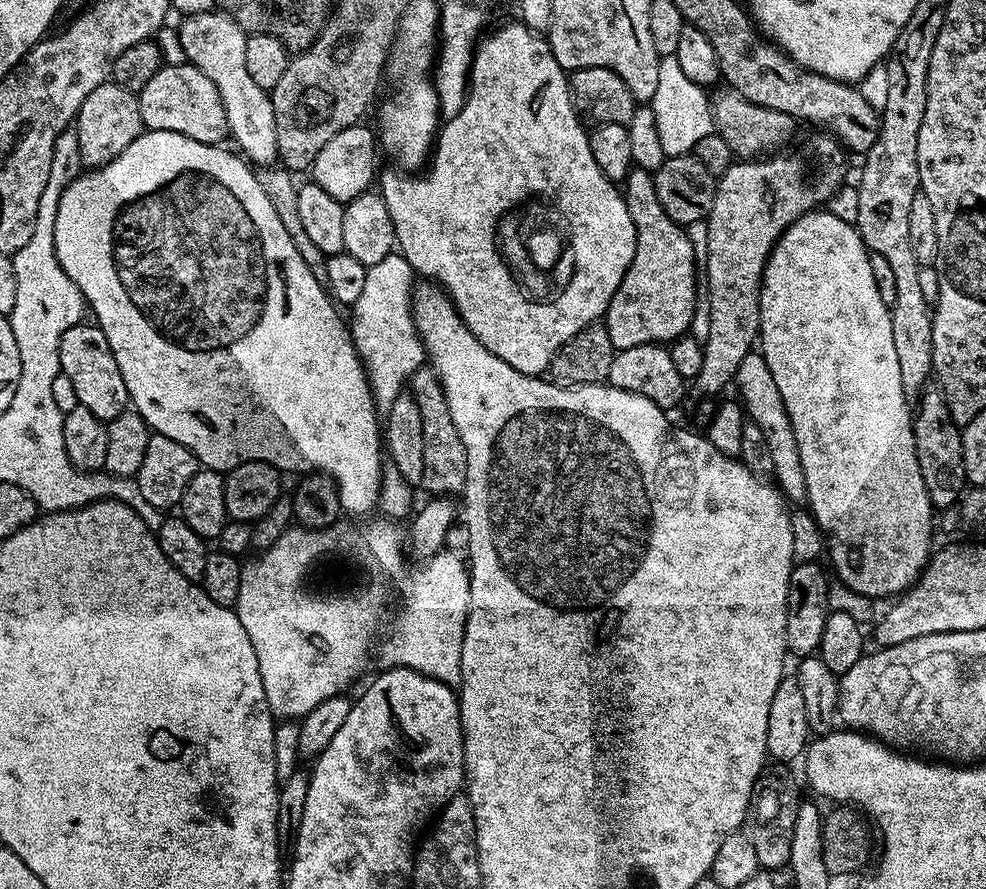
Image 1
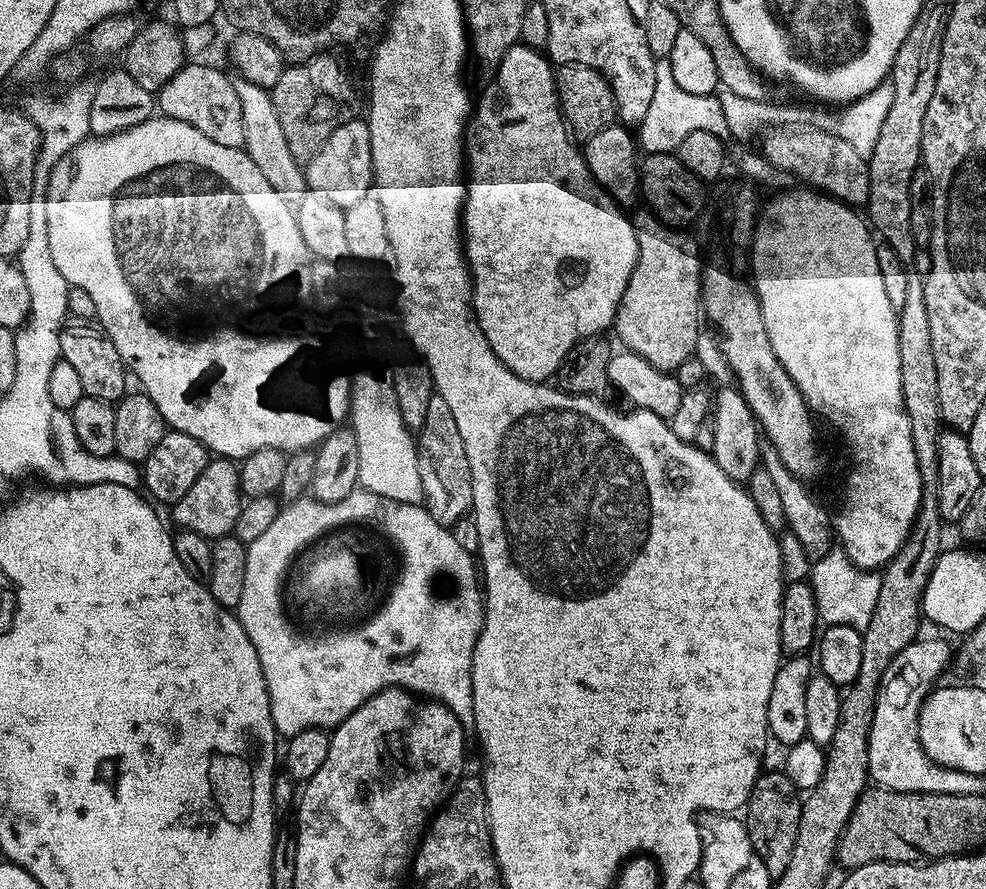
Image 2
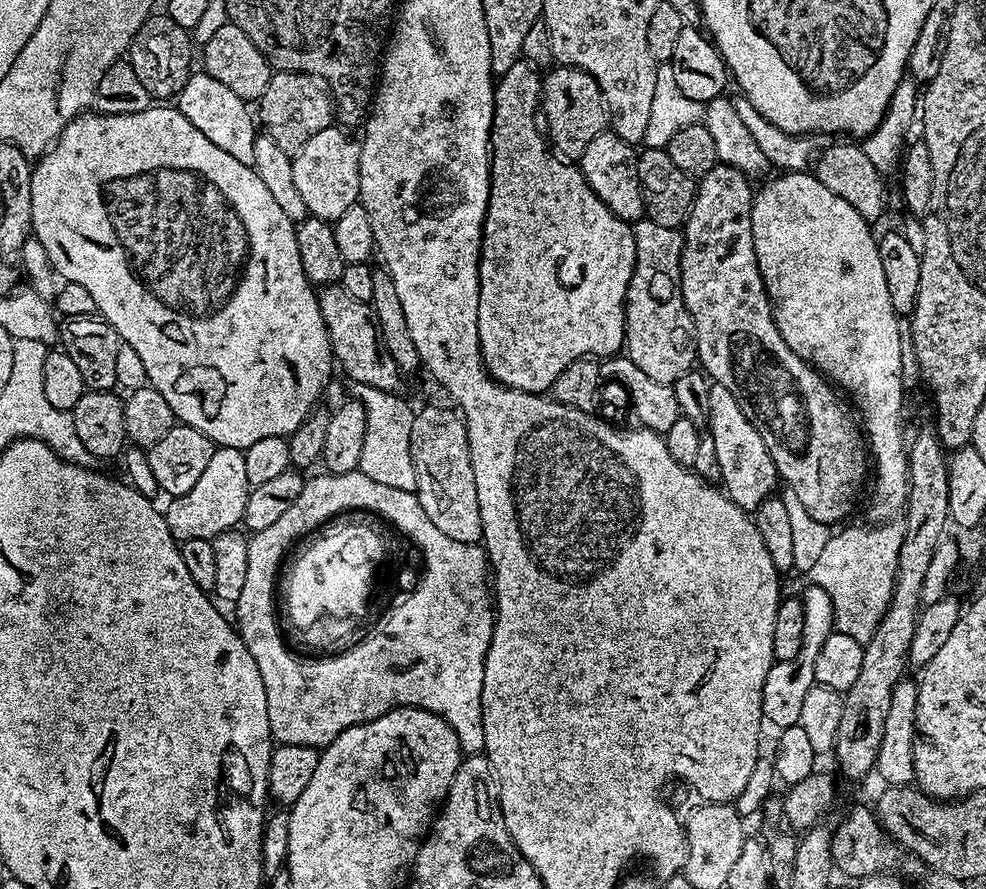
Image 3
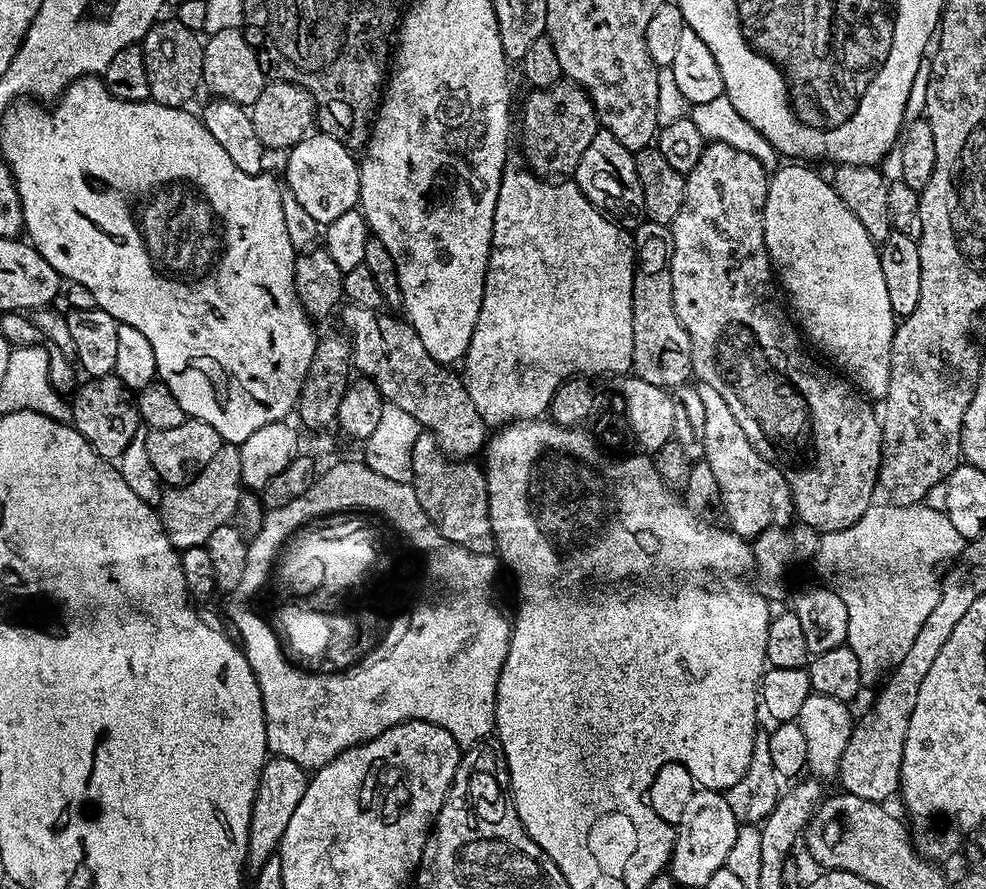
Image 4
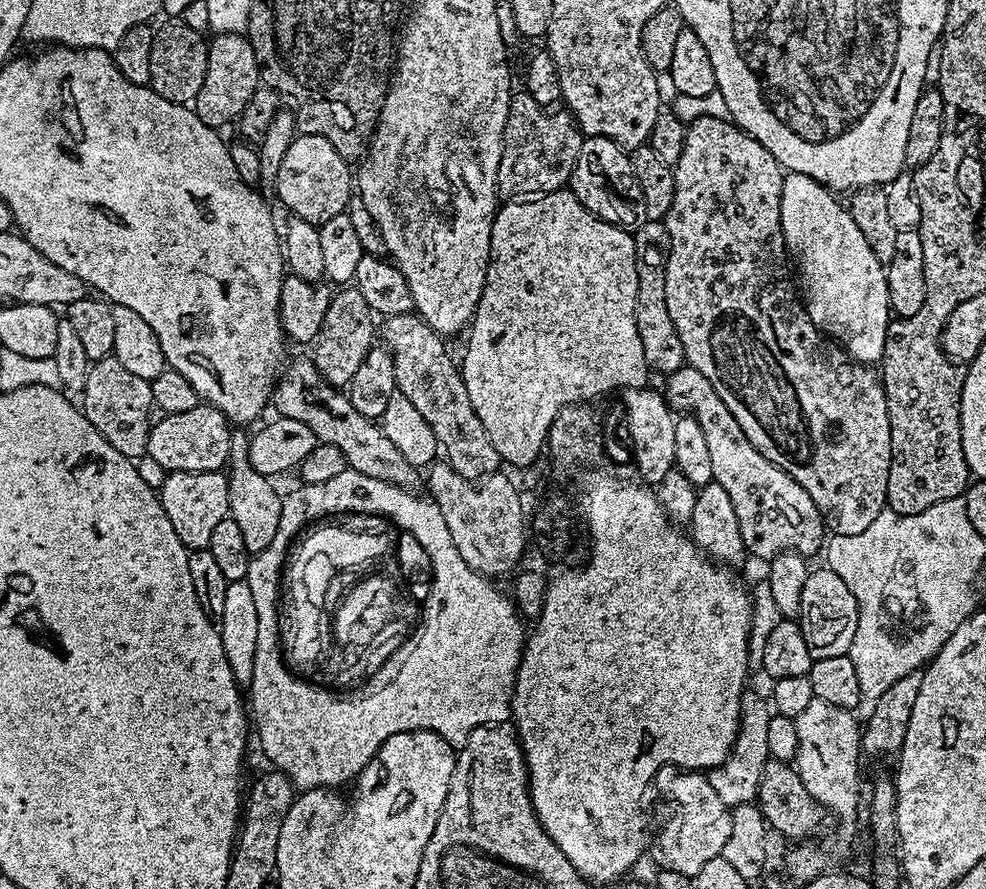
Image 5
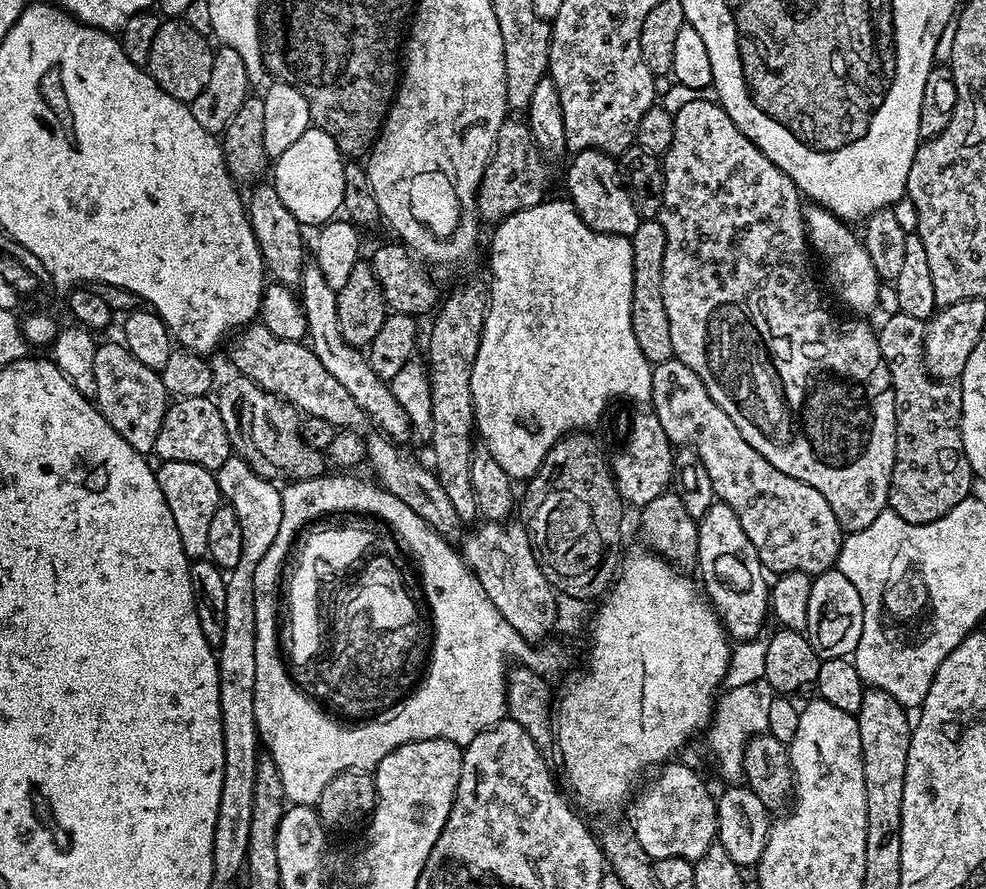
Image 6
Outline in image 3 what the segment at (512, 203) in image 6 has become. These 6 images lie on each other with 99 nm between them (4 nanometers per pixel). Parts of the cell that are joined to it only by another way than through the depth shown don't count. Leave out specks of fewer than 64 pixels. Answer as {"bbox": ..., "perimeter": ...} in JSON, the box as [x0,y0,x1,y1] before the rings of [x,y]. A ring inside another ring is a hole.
{"bbox":[540,66,609,162],"perimeter":[[[556,66],[548,73],[549,76],[543,77],[540,90],[542,124],[551,147],[561,157],[576,162],[586,150],[586,146],[590,146],[590,142],[594,142],[594,138],[598,138],[598,134],[602,134],[609,127],[608,103],[604,101],[596,79],[581,68]]]}

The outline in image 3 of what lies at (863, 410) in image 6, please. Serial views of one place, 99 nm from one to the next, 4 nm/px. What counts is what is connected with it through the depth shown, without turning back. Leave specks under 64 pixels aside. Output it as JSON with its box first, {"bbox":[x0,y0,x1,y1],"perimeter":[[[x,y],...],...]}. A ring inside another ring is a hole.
{"bbox":[680,162,870,526],"perimeter":[[[718,162],[710,171],[699,177],[696,185],[696,197],[692,203],[692,208],[688,212],[688,219],[682,225],[684,234],[684,249],[682,250],[682,262],[680,263],[680,289],[684,298],[684,305],[690,314],[690,318],[694,322],[694,330],[696,331],[696,354],[698,364],[701,369],[715,383],[726,386],[726,390],[730,390],[730,394],[734,394],[734,398],[738,402],[738,406],[742,406],[742,414],[746,414],[746,418],[750,418],[752,425],[758,430],[758,434],[762,434],[762,442],[766,442],[766,450],[770,450],[770,458],[774,458],[774,466],[776,467],[776,475],[787,486],[787,489],[798,494],[799,501],[806,506],[806,511],[811,517],[816,518],[818,522],[822,522],[829,526],[836,526],[841,523],[840,519],[851,510],[856,504],[856,495],[860,492],[860,487],[864,484],[864,467],[869,467],[870,456],[866,451],[866,436],[862,431],[861,425],[858,423],[857,417],[851,416],[848,413],[849,405],[839,400],[837,389],[821,373],[817,372],[812,365],[807,364],[802,358],[798,358],[798,354],[794,354],[794,350],[790,350],[790,346],[786,346],[786,342],[782,338],[782,334],[778,330],[778,326],[772,317],[772,304],[768,301],[768,294],[764,291],[764,283],[762,282],[762,274],[758,270],[758,262],[754,254],[754,230],[752,229],[752,202],[754,199],[753,181],[748,176],[744,175],[732,165]]]}

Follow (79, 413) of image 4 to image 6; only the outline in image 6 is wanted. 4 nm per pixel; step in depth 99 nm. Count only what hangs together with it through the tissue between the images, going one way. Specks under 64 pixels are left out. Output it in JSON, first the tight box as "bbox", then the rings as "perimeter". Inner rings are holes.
{"bbox":[94,342,170,453],"perimeter":[[[100,342],[94,354],[94,382],[94,403],[100,409],[102,418],[106,418],[106,422],[110,422],[110,426],[114,426],[114,430],[118,430],[118,434],[122,434],[122,438],[134,446],[134,450],[151,453],[156,447],[158,430],[170,403],[159,371],[140,362],[123,343]]]}

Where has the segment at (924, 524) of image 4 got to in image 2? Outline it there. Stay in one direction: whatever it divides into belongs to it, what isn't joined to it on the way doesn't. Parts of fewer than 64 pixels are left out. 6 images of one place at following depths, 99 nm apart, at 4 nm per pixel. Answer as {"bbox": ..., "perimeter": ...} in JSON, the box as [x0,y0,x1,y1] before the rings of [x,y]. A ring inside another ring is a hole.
{"bbox":[810,550,881,630],"perimeter":[[[831,550],[811,567],[810,583],[821,621],[825,625],[841,624],[861,630],[870,626],[870,618],[874,618],[874,606],[878,606],[881,573],[859,568],[843,550]]]}

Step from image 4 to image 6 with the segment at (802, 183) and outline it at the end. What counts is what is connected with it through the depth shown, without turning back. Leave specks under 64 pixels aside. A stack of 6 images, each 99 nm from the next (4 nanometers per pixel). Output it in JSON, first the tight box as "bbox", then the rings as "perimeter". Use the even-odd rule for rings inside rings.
{"bbox":[803,206,882,314],"perimeter":[[[808,206],[803,209],[804,226],[808,237],[810,248],[824,259],[824,264],[828,267],[828,276],[832,279],[832,288],[836,291],[836,296],[849,308],[852,314],[868,314],[876,304],[876,299],[880,296],[882,281],[876,275],[874,262],[870,262],[870,254],[866,254],[861,237],[851,232],[849,225],[835,216],[832,212],[827,212],[819,206]]]}

